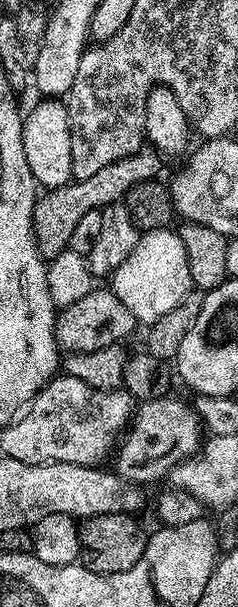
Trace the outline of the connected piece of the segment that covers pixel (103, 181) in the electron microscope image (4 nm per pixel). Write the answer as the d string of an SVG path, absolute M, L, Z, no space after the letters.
M142 149L131 157L123 157L123 161L115 161L115 165L107 165L94 173L92 177L80 181L70 181L53 190L46 190L33 206L33 235L37 238L37 247L46 260L54 259L69 246L69 238L75 224L86 215L100 208L120 203L125 195L140 182L156 180L161 174L162 156L153 149Z

